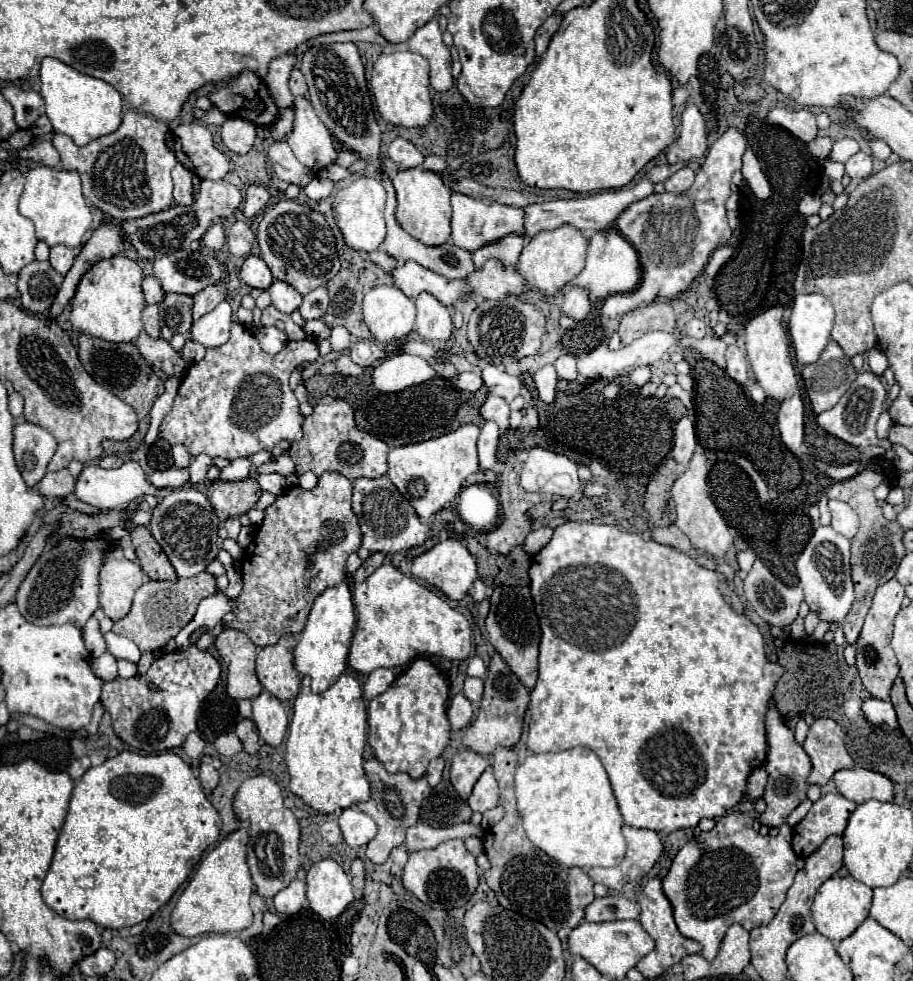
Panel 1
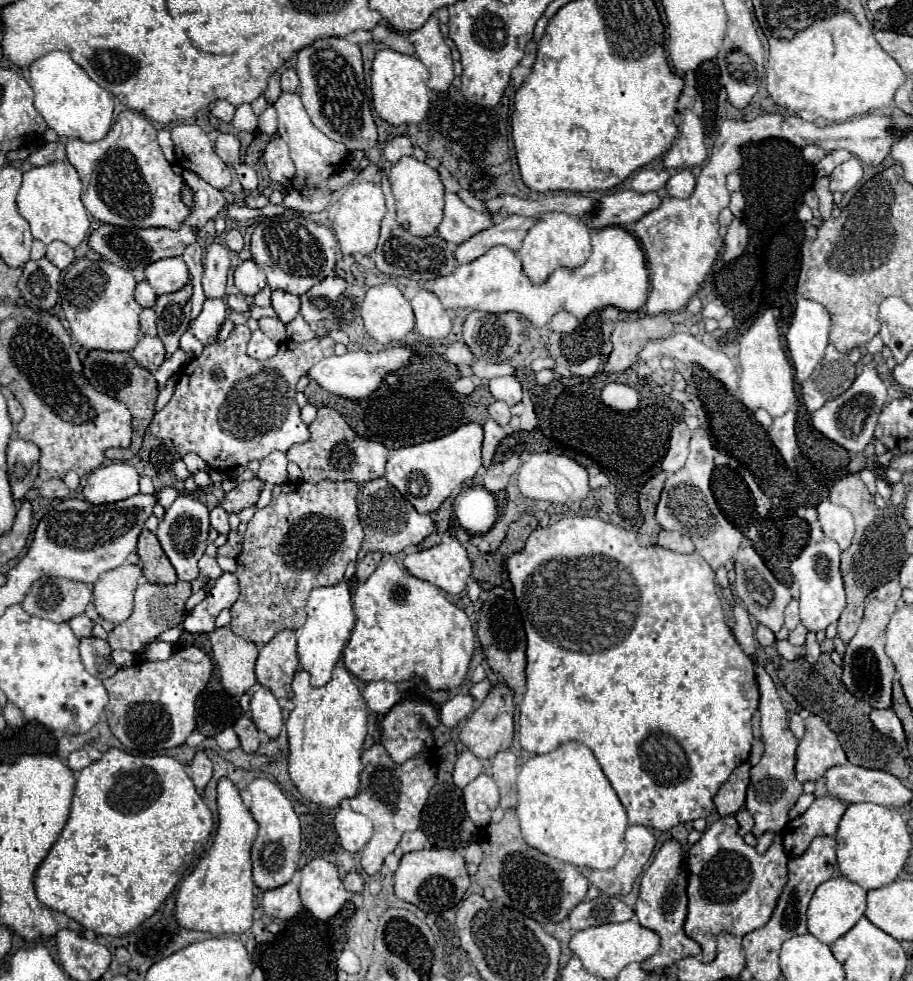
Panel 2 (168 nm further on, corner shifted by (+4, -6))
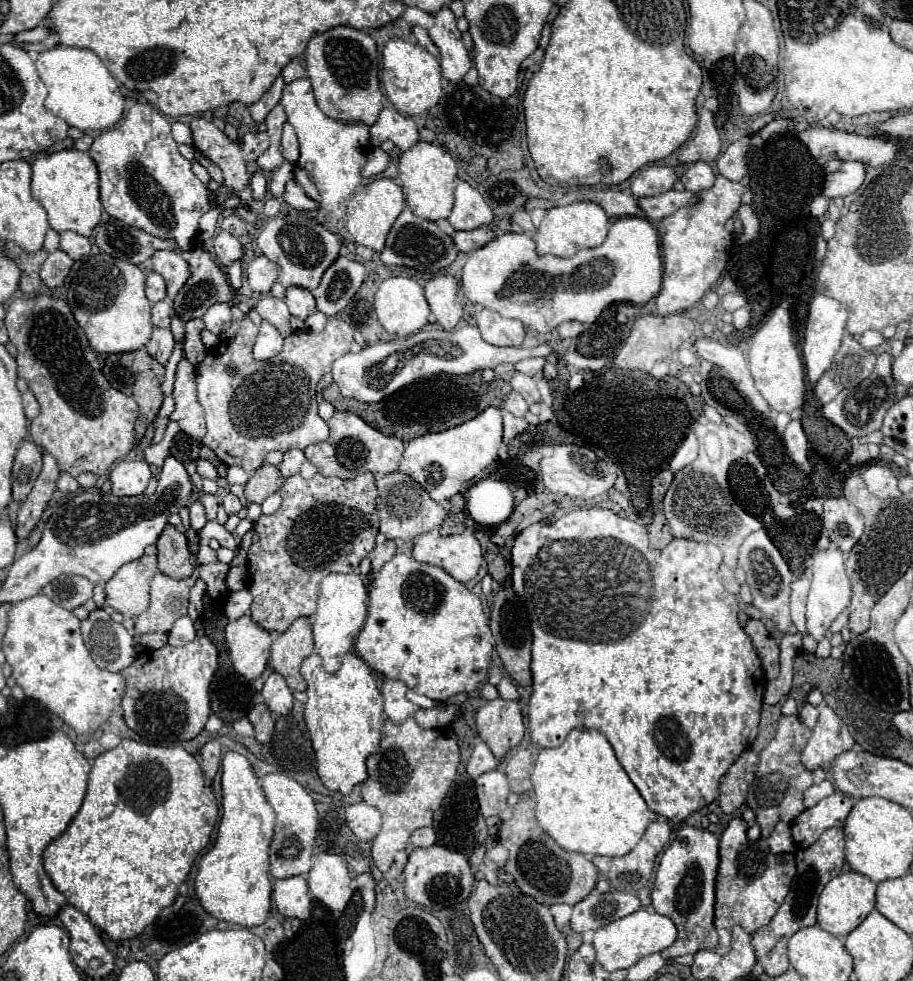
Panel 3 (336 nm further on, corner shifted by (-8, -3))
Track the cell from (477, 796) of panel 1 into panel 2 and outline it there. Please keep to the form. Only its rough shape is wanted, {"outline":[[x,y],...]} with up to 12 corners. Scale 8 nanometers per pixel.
{"outline":[[482,773],[464,787],[464,807],[476,827],[498,807],[498,787]]}

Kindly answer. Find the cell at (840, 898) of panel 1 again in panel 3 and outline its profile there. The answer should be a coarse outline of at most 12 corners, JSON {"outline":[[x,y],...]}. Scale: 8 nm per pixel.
{"outline":[[838,874],[819,896],[818,926],[844,938],[874,910],[876,884]]}

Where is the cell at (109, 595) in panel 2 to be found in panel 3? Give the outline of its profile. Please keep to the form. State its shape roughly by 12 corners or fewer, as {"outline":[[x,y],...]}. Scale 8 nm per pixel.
{"outline":[[156,554],[124,564],[106,604],[124,616],[148,608]]}

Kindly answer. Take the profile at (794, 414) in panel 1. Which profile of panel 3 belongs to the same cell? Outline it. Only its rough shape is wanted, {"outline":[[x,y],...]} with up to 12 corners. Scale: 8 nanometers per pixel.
{"outline":[[792,420],[782,440],[790,458],[808,462],[808,440],[800,420]]}

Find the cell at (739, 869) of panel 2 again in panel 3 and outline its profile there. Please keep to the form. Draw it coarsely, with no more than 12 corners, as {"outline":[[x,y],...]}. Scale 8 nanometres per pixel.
{"outline":[[734,818],[720,838],[718,954],[732,926],[766,926],[796,874]]}

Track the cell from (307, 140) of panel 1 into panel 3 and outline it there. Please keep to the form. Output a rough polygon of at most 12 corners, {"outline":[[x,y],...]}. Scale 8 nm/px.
{"outline":[[308,78],[280,104],[300,142],[291,180],[336,236],[362,186],[368,126],[328,118]]}

